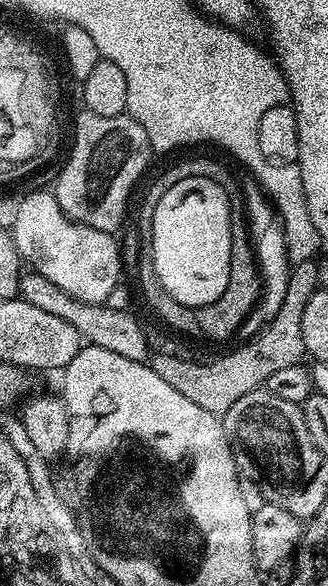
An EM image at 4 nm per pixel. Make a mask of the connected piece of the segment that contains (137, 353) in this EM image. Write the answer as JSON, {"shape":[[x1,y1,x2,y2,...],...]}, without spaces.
{"shape":[[33,270,23,271,21,278,18,280,18,290,21,299,32,302,39,310,45,310,47,314,56,314,56,318,64,318,82,335,83,341,87,345,104,350,112,350,112,354,120,354,121,357,132,360,145,361,148,356,148,345,146,343,146,334,144,331,143,321,138,321,133,316,133,311,112,310,107,304,89,304,80,302,72,298,56,282,48,282,44,274]]}

